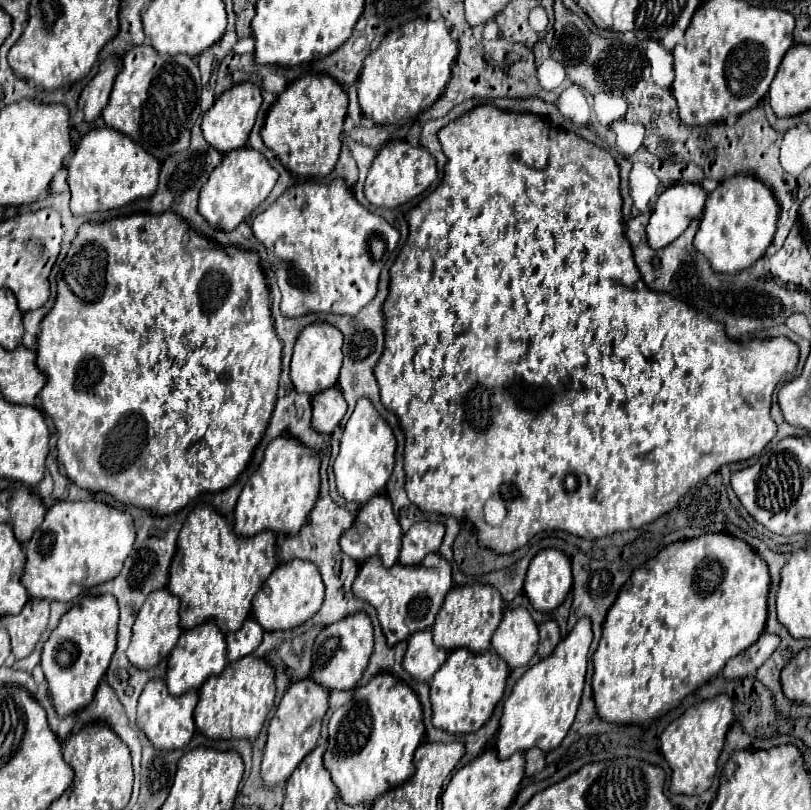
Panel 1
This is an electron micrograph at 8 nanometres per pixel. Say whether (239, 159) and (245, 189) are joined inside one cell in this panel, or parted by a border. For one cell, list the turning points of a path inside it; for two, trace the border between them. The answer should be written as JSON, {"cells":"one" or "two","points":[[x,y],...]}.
{"cells":"one","points":[[245,170]]}

